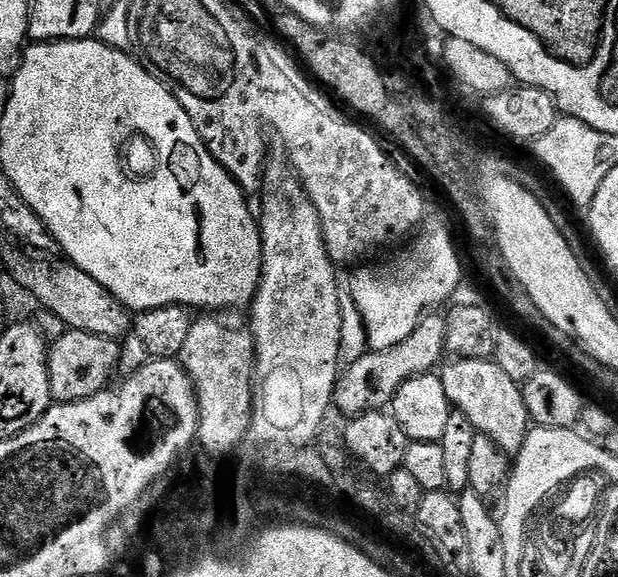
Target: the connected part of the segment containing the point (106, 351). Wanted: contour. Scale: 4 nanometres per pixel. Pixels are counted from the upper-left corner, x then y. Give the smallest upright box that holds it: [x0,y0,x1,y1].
[47,331,120,404]

